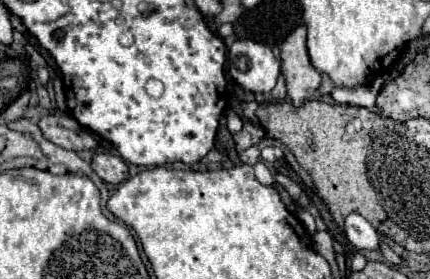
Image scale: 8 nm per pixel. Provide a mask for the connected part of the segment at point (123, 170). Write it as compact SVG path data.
M95 154L95 158L91 160L91 166L95 170L95 174L107 182L107 184L121 184L129 178L129 168L125 164L123 158L119 156L111 156L111 154Z

